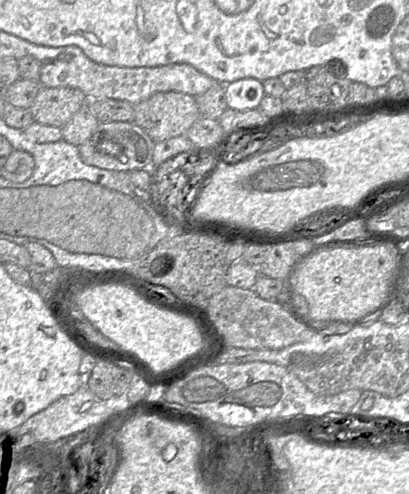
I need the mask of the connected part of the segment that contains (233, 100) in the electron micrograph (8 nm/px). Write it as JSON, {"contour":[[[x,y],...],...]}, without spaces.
{"contour":[[[244,78],[223,85],[228,108],[238,111],[259,108],[265,96],[263,82],[256,78]]]}

